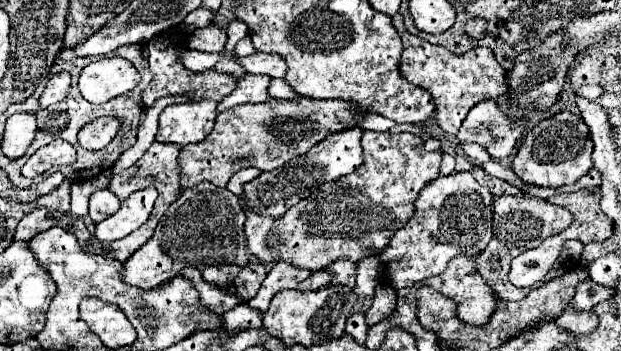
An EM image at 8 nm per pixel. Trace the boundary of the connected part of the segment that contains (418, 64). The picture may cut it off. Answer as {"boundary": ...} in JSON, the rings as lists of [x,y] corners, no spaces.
{"boundary":[[[393,16],[393,26],[399,32],[401,40],[403,40],[403,54],[399,58],[399,72],[401,76],[427,90],[433,96],[435,102],[435,122],[439,124],[439,128],[451,136],[457,134],[461,122],[465,120],[465,116],[469,114],[469,110],[483,102],[483,100],[491,100],[491,98],[499,98],[507,92],[507,72],[497,64],[493,52],[489,52],[489,48],[475,48],[469,50],[461,56],[449,52],[443,46],[435,46],[429,44],[413,34],[409,34],[403,26],[403,18],[395,18]]]}

